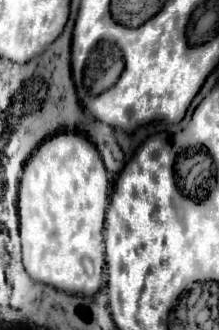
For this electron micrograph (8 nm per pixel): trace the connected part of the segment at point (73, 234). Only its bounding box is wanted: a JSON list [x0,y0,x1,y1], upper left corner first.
[20,133,108,295]

